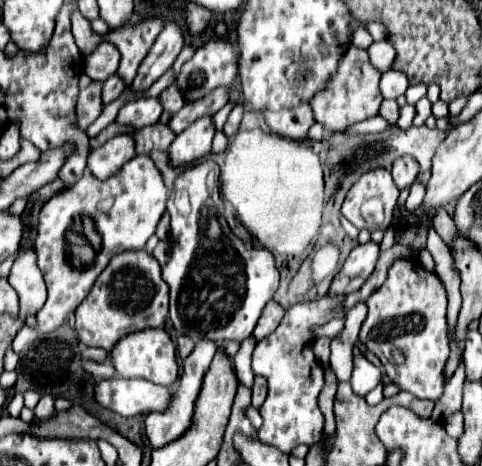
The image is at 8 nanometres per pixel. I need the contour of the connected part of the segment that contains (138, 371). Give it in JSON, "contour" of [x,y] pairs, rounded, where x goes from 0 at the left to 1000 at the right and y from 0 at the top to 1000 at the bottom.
{"contour":[[[338,702],[326,706],[301,706],[301,710],[280,710],[272,719],[259,719],[243,732],[243,740],[230,749],[226,770],[243,796],[243,805],[259,813],[309,813],[313,822],[359,830],[367,822],[371,788],[367,788],[367,766],[363,766],[363,740],[346,710]]]}

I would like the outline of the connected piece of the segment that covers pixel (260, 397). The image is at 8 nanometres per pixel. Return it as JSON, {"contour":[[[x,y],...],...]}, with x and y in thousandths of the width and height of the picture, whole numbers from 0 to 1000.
{"contour":[[[529,809],[521,839],[525,839],[525,861],[521,861],[521,869],[525,869],[529,878],[537,878],[541,865],[550,861],[550,839],[554,839],[554,830],[550,830],[550,813]]]}

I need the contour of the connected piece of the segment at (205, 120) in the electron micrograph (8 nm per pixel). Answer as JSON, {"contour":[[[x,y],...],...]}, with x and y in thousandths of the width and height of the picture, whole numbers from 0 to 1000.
{"contour":[[[438,247],[400,260],[384,281],[376,281],[351,315],[351,337],[359,354],[388,354],[413,337],[438,328],[438,303],[446,290],[446,264]]]}

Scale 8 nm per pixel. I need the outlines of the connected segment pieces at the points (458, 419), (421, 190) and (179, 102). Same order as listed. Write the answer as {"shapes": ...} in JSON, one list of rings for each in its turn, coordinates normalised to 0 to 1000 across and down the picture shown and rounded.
{"shapes":[[[[956,882],[942,886],[921,906],[925,927],[932,936],[950,942],[963,925],[963,895]]],[[[861,388],[861,393],[853,397],[853,414],[849,414],[844,436],[840,436],[840,457],[844,457],[849,466],[869,448],[869,440],[873,440],[873,431],[878,431],[878,418],[882,418],[882,397],[869,393],[869,388]]],[[[355,178],[355,182],[334,200],[330,212],[334,212],[342,238],[351,238],[351,242],[367,242],[367,238],[384,225],[384,208],[380,208],[380,200],[376,200],[376,191],[371,191],[367,178]]]]}

